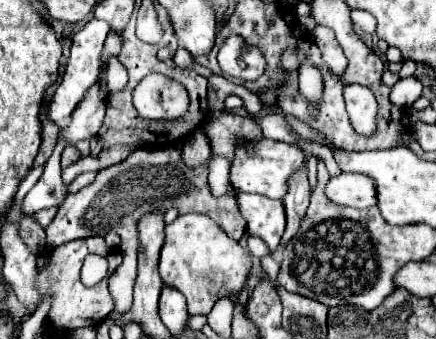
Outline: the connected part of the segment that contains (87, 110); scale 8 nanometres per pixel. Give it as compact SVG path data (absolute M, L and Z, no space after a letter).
M96 84L96 86L92 86L92 90L88 90L84 94L84 100L72 112L70 124L60 130L58 140L72 146L80 140L94 138L102 126L104 112L106 112L106 104L100 98L100 84Z

